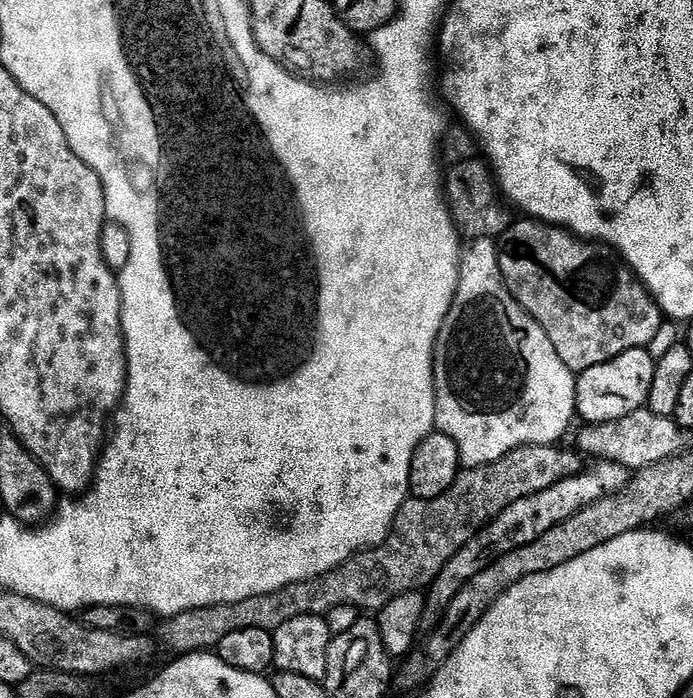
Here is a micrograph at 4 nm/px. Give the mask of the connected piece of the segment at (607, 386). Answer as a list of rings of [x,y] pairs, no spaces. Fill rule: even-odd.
[[[647,347],[631,348],[612,360],[587,365],[579,373],[576,386],[576,406],[579,415],[588,420],[615,422],[645,407],[656,373],[656,360],[648,351]]]

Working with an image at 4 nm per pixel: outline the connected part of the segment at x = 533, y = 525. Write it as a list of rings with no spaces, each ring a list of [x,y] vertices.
[[[525,446],[491,464],[469,467],[469,472],[461,471],[454,483],[433,500],[409,498],[382,546],[365,548],[334,570],[318,572],[314,578],[302,582],[290,582],[290,586],[282,586],[282,590],[270,594],[169,616],[161,623],[164,625],[160,628],[160,640],[176,654],[206,652],[215,649],[226,634],[234,634],[237,630],[275,633],[276,628],[290,622],[290,618],[324,616],[343,604],[355,604],[361,610],[380,610],[391,599],[422,588],[434,578],[432,589],[426,592],[426,608],[429,613],[442,614],[450,606],[454,594],[479,573],[476,568],[482,571],[480,564],[484,564],[484,560],[492,564],[499,556],[540,536],[541,490],[575,477],[580,468],[578,453],[559,452],[558,449],[556,446]]]

